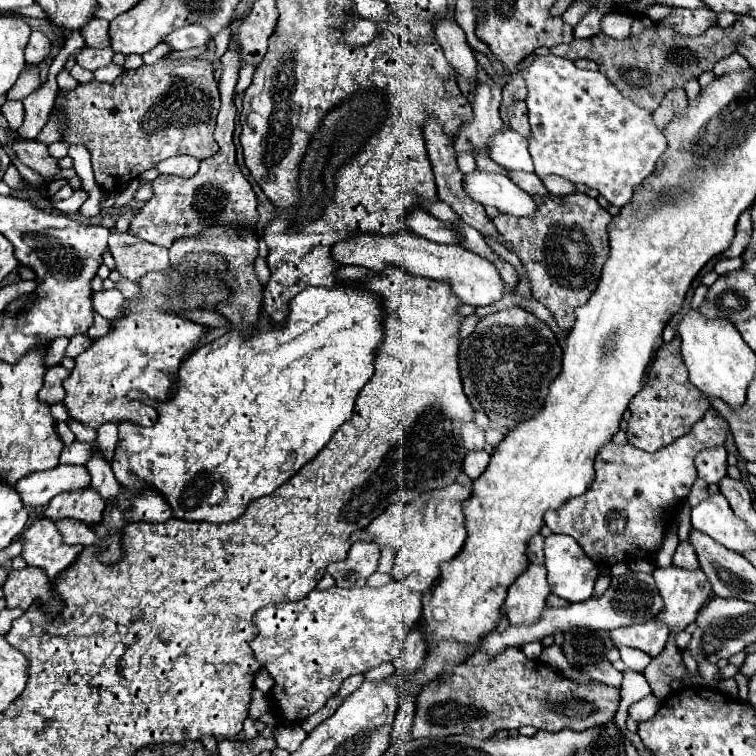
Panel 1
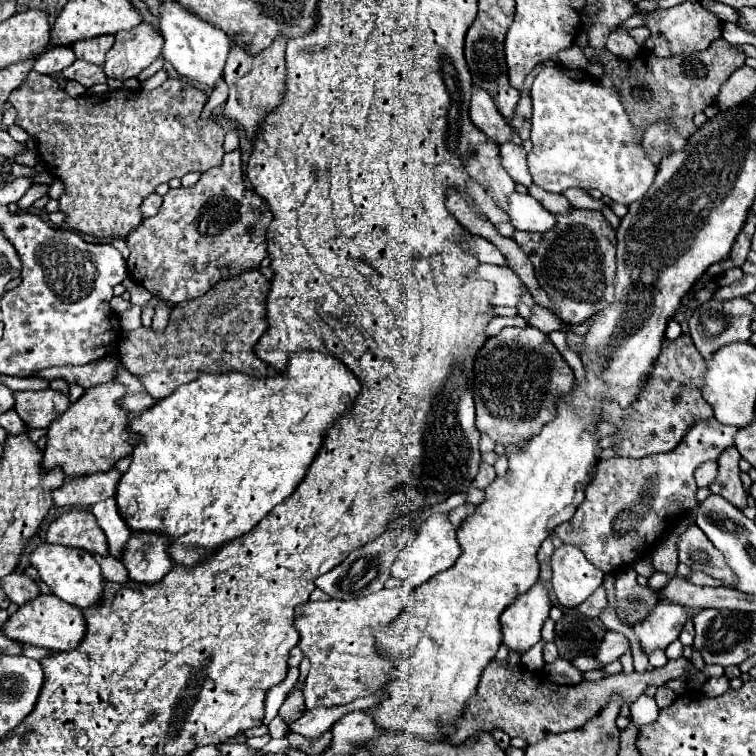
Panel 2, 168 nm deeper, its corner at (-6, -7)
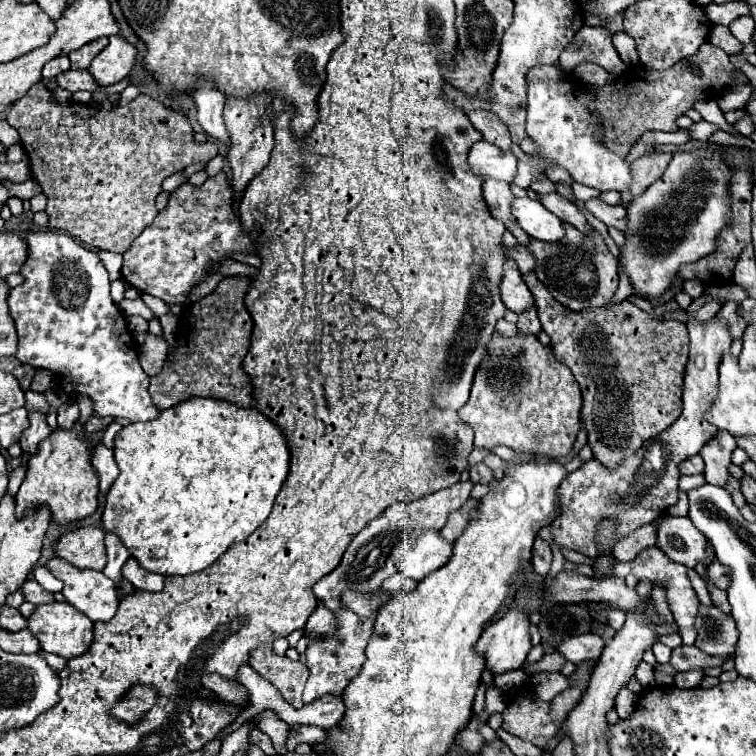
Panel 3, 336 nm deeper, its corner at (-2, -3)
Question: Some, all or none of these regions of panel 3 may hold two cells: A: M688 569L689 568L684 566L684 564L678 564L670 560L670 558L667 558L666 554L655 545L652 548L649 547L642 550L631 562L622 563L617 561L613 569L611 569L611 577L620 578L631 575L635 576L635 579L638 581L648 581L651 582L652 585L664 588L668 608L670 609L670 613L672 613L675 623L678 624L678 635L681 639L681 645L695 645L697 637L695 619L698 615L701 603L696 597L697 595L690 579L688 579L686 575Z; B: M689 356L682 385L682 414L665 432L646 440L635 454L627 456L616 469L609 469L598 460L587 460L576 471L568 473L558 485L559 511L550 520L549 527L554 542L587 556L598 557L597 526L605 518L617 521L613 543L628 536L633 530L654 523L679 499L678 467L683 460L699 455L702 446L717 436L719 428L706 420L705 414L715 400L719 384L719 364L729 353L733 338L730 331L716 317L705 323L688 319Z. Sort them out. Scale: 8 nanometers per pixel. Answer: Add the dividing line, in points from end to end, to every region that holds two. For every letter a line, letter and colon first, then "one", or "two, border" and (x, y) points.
A: one
B: one

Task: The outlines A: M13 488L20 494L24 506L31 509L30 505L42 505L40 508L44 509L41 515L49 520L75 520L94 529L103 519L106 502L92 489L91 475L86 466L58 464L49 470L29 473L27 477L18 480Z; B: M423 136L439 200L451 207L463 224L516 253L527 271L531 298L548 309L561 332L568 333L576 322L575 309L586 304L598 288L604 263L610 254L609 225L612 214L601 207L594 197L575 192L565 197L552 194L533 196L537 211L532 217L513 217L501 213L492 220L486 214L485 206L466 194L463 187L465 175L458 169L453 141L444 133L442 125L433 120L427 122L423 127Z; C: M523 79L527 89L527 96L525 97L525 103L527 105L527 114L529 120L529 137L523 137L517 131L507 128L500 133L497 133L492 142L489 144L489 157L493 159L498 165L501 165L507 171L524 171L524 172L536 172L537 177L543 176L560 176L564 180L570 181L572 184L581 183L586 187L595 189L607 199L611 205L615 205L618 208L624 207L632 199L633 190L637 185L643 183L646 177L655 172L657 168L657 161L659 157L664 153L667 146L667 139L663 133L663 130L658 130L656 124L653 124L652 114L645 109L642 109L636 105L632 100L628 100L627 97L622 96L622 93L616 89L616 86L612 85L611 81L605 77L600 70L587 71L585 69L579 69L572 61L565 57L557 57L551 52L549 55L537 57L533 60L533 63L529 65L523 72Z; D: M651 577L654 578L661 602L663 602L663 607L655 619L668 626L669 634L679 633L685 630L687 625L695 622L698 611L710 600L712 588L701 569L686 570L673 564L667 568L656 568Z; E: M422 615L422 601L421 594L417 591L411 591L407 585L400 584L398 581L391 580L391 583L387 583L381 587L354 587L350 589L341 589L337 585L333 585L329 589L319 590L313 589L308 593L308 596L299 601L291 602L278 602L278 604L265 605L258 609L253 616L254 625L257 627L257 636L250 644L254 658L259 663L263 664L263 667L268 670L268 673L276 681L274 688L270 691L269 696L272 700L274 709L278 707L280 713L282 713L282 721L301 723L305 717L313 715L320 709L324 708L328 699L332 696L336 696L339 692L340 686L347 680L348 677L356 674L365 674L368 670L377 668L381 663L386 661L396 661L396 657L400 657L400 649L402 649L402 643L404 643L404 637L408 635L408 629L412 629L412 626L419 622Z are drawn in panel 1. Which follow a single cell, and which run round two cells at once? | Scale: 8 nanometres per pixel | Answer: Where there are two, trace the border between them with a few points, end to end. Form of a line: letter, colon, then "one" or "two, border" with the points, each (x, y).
A: two, border (90, 486), (81, 491), (64, 491), (56, 494), (43, 507)
B: two, border (493, 220), (495, 229), (510, 247)
C: two, border (527, 138), (527, 150), (532, 159), (534, 171)
D: one
E: one

